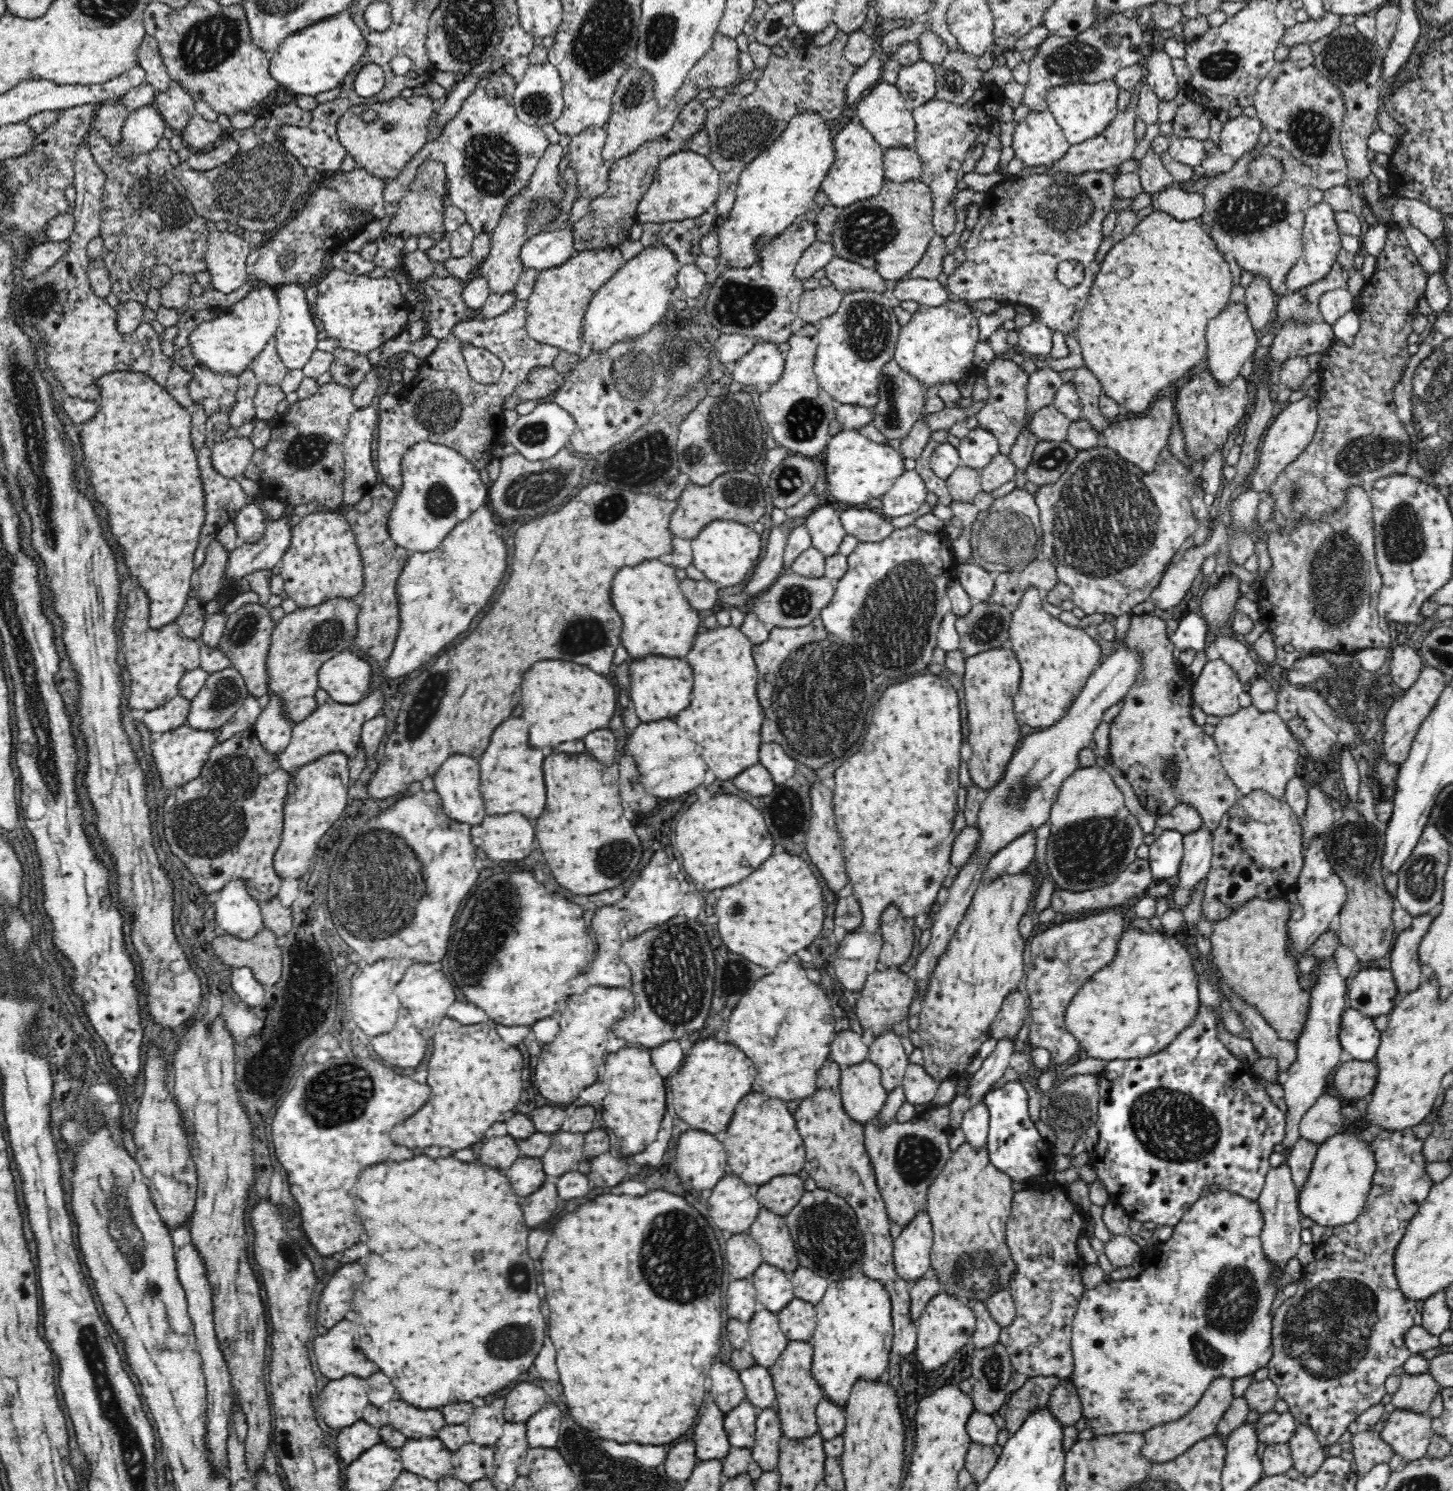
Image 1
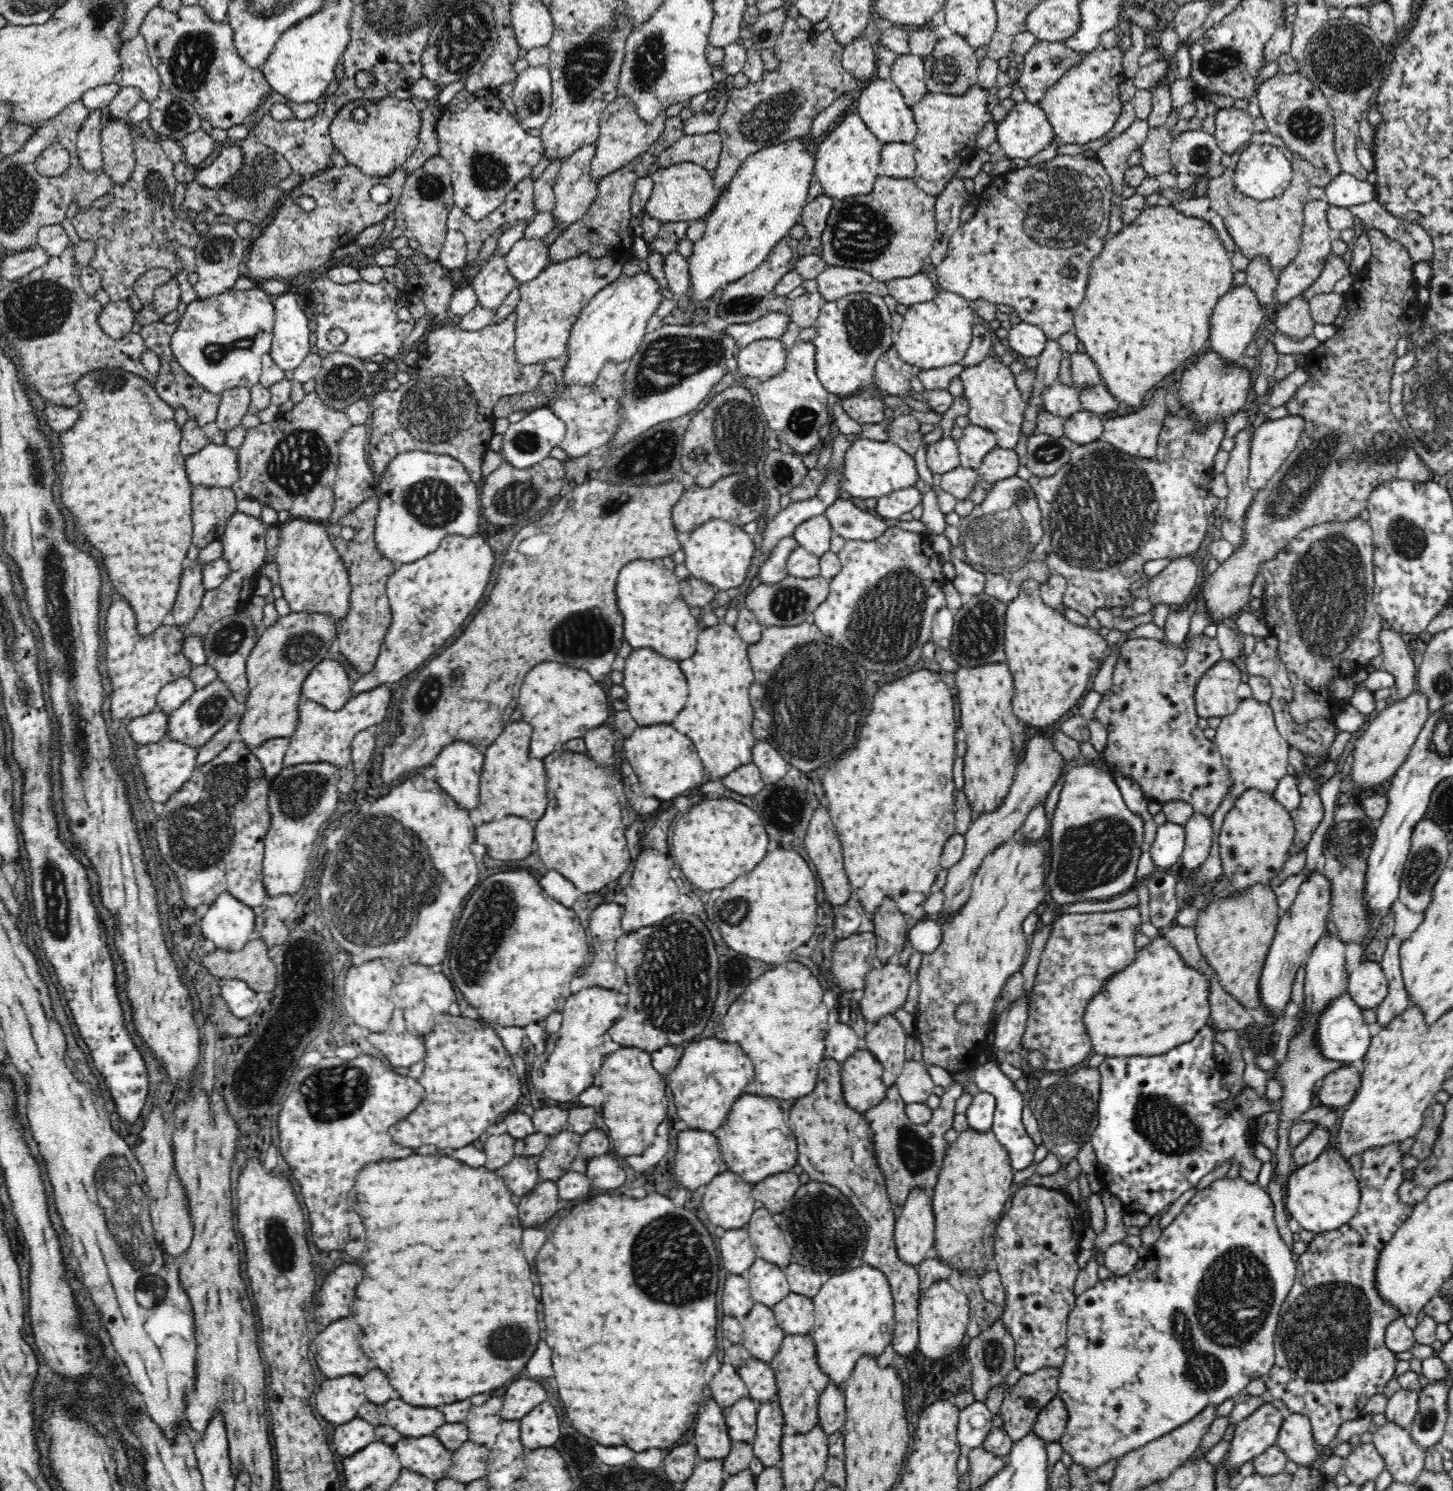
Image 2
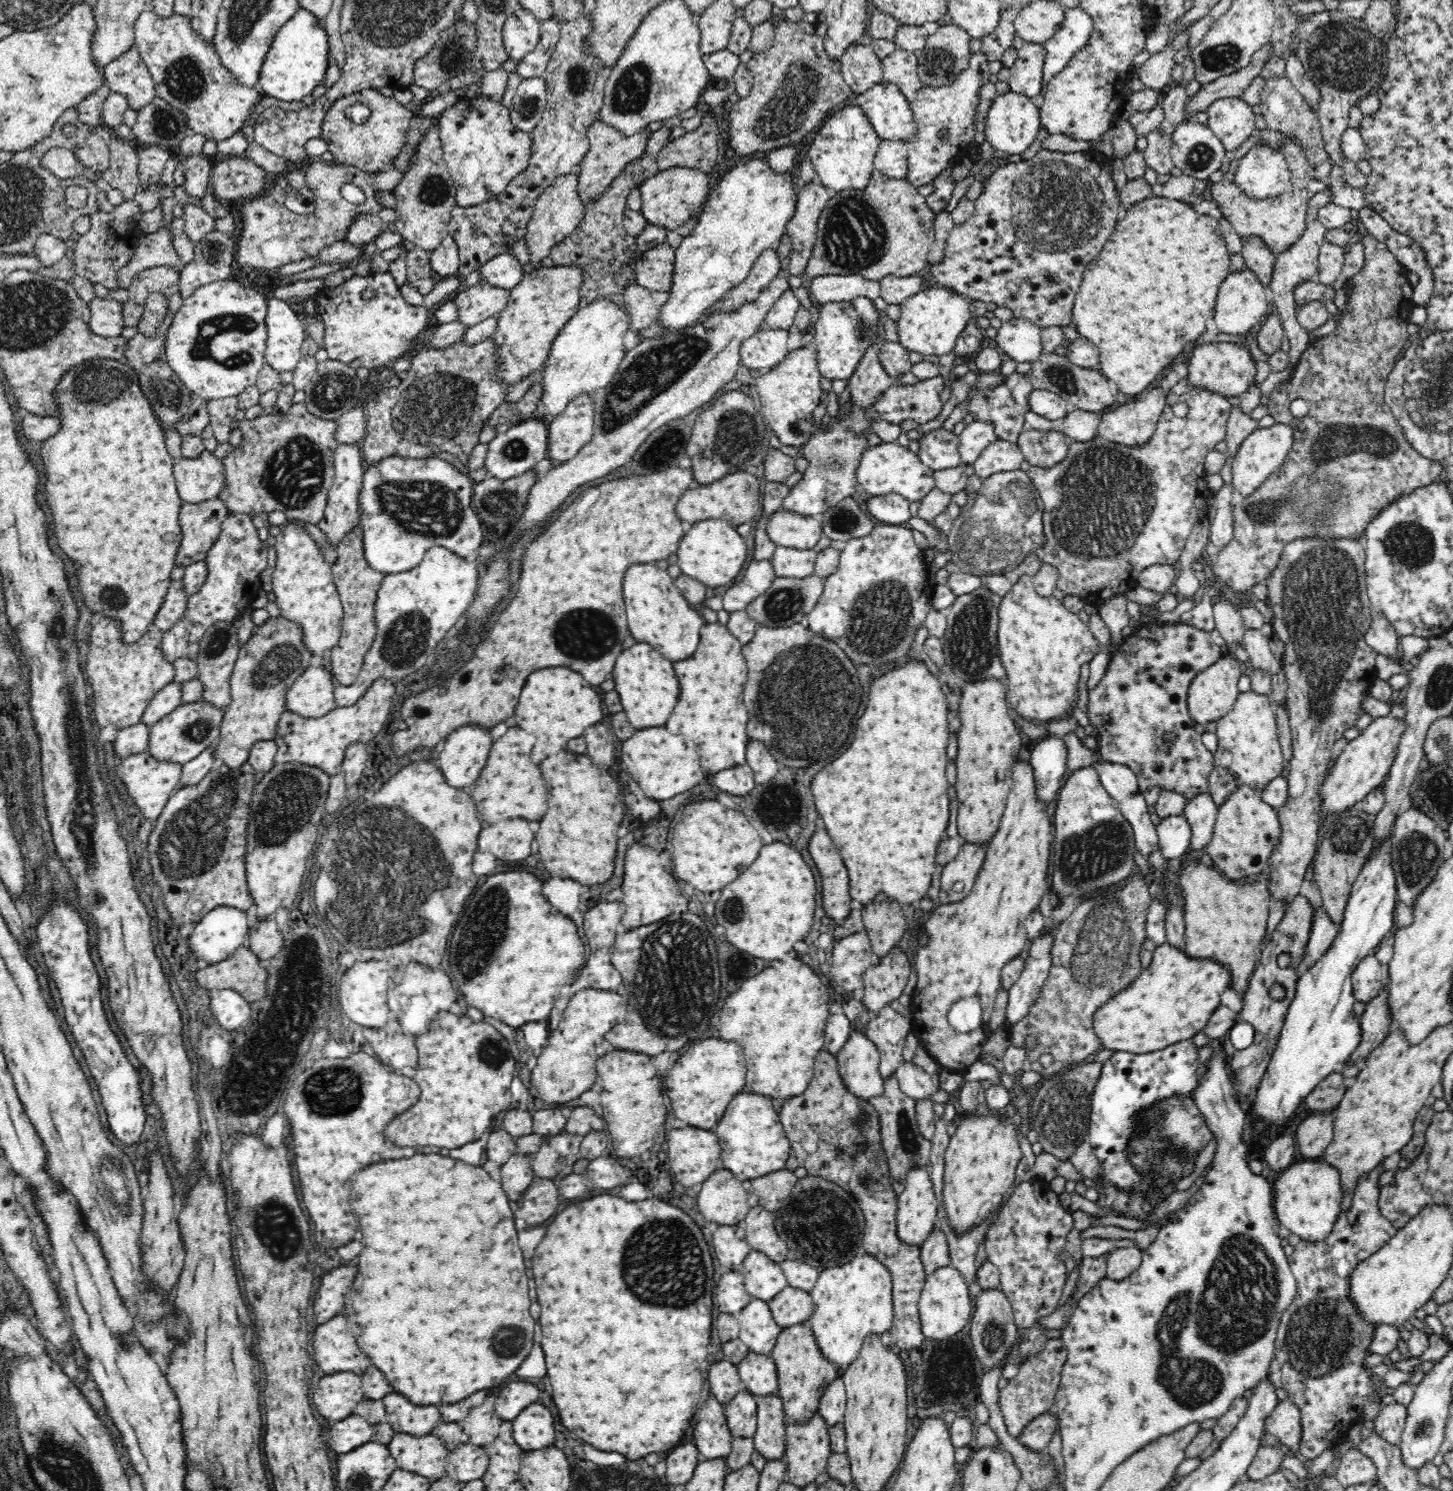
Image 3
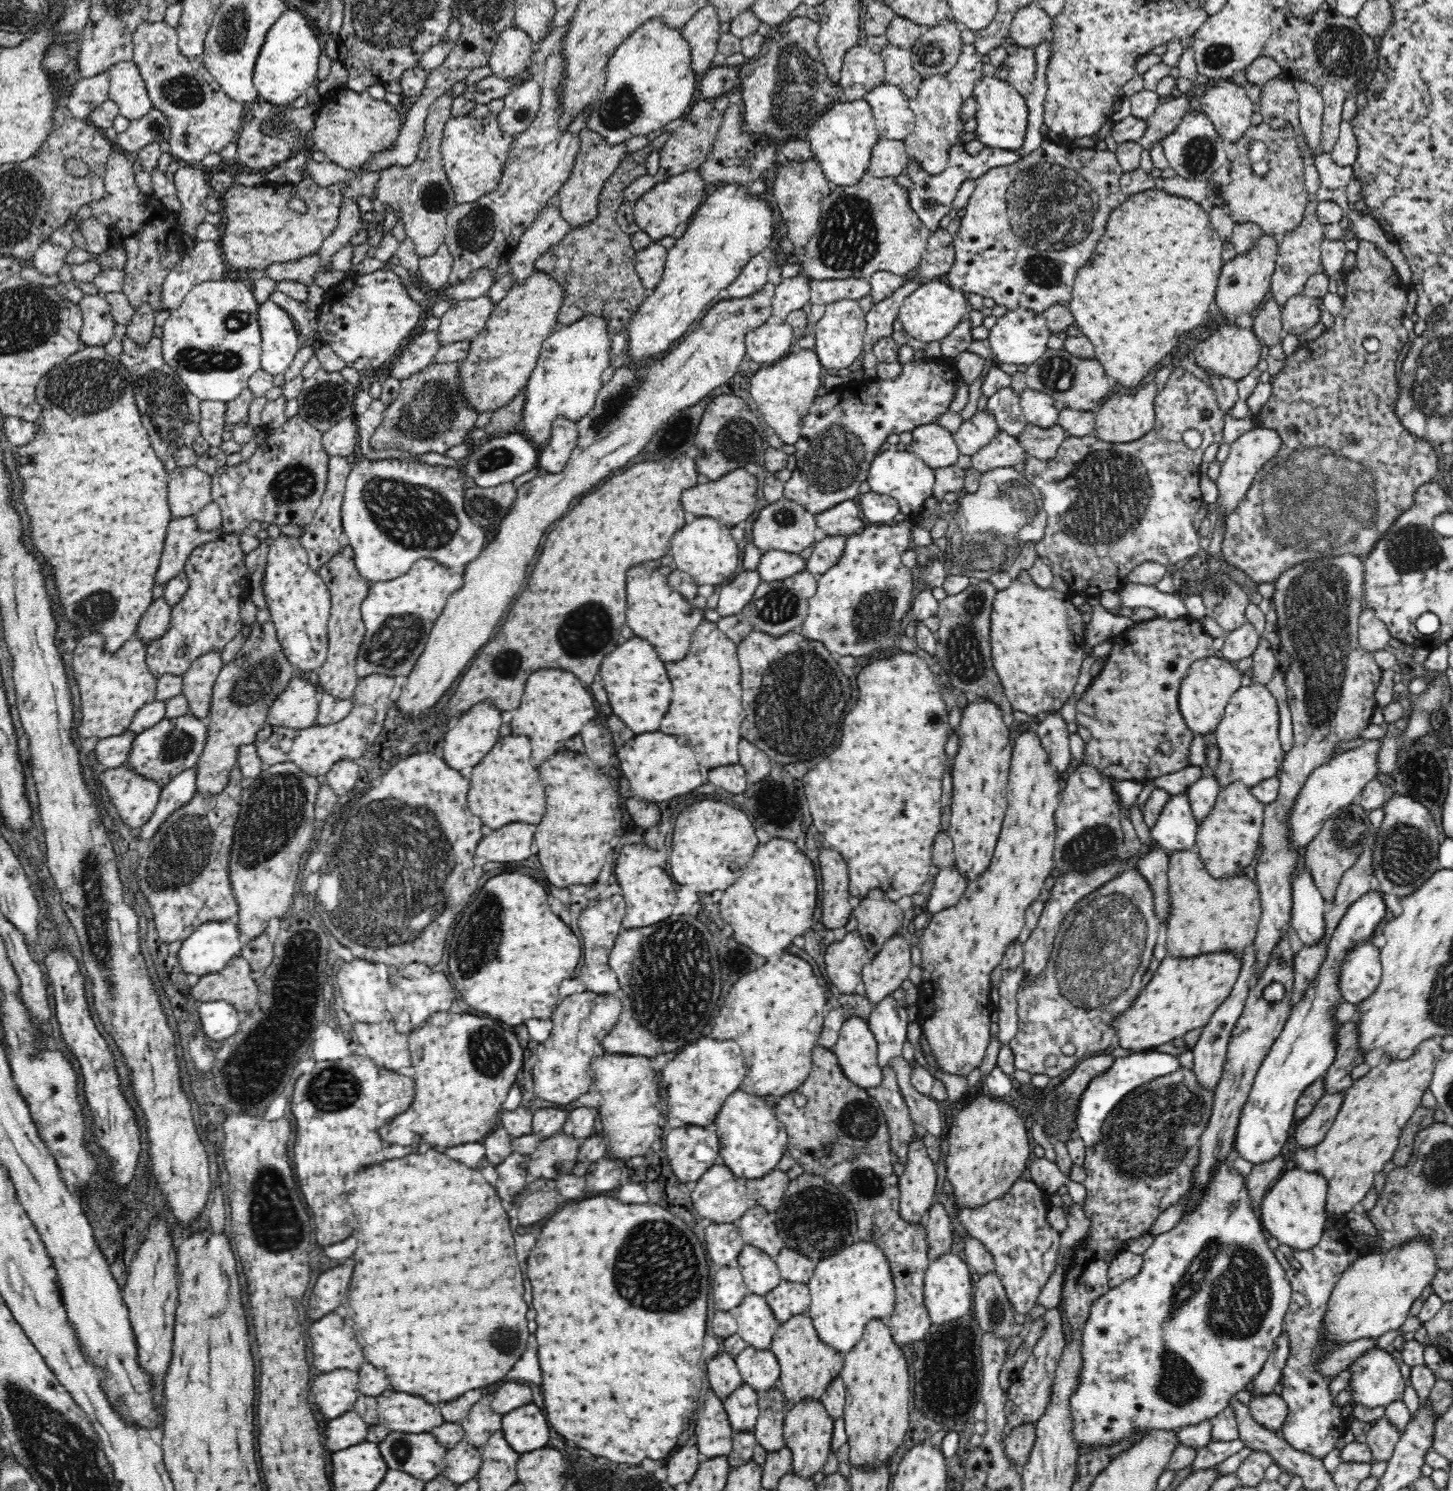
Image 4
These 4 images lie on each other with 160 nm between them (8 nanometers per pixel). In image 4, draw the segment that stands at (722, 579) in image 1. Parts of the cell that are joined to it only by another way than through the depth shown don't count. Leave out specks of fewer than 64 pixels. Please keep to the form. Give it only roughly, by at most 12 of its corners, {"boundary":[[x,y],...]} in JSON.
{"boundary":[[696,517],[669,552],[698,586],[724,584],[740,562],[731,527]]}

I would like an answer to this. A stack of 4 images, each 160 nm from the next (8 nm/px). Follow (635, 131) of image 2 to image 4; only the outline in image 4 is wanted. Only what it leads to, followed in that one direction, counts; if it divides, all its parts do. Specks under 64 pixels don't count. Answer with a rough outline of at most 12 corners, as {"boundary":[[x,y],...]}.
{"boundary":[[586,127],[554,207],[572,229],[597,216],[602,184],[625,157]]}

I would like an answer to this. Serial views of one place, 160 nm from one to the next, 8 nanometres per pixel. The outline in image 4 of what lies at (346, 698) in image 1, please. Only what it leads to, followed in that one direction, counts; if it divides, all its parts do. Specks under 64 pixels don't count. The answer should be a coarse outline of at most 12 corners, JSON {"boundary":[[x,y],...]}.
{"boundary":[[294,676],[268,708],[266,723],[311,727],[316,685]]}

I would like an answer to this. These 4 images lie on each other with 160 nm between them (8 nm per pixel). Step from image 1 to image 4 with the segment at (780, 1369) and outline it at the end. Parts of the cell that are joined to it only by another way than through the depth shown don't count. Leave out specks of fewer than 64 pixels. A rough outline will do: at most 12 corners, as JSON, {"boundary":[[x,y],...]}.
{"boundary":[[804,1313],[781,1324],[769,1349],[789,1406],[819,1399],[844,1354]]}

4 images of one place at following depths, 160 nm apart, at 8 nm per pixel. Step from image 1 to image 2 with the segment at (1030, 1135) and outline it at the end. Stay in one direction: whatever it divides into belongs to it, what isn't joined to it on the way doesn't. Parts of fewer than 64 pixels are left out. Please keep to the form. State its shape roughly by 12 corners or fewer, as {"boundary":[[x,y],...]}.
{"boundary":[[993,1060],[975,1066],[979,1091],[997,1099],[991,1129],[1013,1170],[1037,1145],[1022,1125],[1020,1093]]}

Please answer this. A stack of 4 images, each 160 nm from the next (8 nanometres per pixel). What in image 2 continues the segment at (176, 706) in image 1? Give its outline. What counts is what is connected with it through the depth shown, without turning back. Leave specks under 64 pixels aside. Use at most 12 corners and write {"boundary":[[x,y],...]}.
{"boundary":[[156,709],[127,722],[138,746],[168,732],[168,714]]}

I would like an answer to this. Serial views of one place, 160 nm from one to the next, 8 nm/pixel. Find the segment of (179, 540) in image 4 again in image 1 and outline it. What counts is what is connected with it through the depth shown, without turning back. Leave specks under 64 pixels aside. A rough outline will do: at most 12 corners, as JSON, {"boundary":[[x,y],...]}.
{"boundary":[[211,444],[196,454],[204,489],[204,524],[195,568],[208,545],[246,505],[239,479],[223,478],[210,463]]}

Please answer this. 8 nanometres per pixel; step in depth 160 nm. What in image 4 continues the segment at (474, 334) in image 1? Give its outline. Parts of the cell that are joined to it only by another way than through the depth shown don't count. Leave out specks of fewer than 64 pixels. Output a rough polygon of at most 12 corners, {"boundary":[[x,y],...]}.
{"boundary":[[459,364],[399,382],[371,450],[443,454],[471,439]]}

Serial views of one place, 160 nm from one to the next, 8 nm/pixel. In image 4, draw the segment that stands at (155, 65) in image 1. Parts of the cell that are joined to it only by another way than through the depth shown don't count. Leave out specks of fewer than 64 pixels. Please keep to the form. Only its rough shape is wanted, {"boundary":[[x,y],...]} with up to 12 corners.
{"boundary":[[134,61],[113,64],[108,98],[128,121],[153,106]]}

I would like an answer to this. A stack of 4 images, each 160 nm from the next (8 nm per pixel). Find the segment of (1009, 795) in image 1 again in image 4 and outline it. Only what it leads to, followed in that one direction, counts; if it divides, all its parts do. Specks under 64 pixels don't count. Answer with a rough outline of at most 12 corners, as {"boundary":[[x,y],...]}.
{"boundary":[[954,866],[940,869],[925,904],[929,916],[953,907],[968,886]]}

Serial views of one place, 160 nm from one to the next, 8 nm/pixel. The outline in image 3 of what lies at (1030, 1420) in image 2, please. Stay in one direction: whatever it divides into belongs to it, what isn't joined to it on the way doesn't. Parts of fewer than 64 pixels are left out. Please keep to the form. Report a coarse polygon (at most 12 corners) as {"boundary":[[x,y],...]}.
{"boundary":[[1052,1338],[999,1390],[1008,1433],[1018,1438],[1053,1404],[1067,1360]]}

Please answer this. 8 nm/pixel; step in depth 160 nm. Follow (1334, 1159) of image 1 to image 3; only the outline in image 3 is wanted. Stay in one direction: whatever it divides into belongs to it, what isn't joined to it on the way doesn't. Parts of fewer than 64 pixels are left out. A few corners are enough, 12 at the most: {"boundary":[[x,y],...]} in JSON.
{"boundary":[[1318,1159],[1272,1179],[1279,1226],[1308,1242],[1332,1232],[1338,1169]]}

